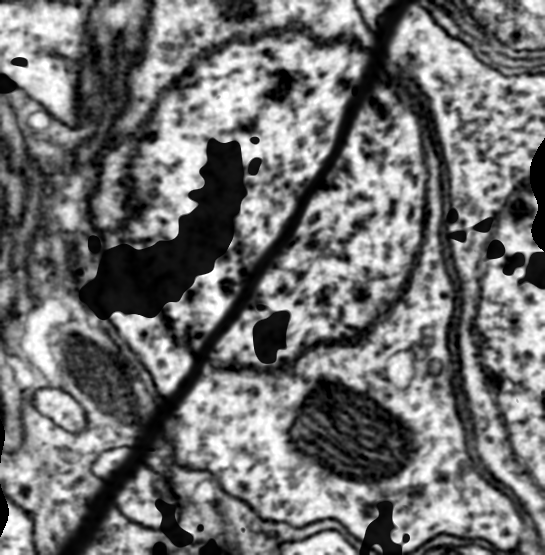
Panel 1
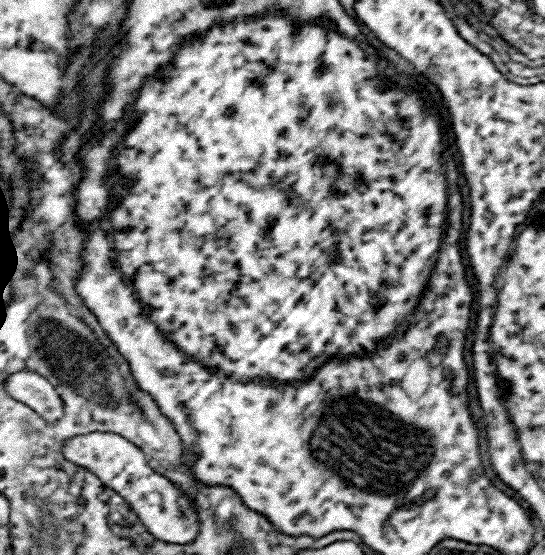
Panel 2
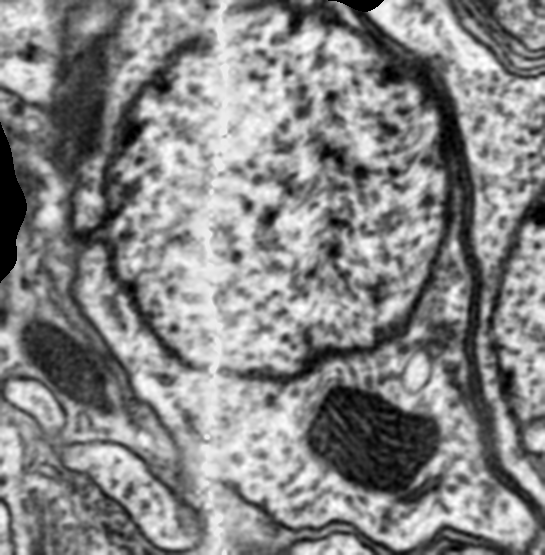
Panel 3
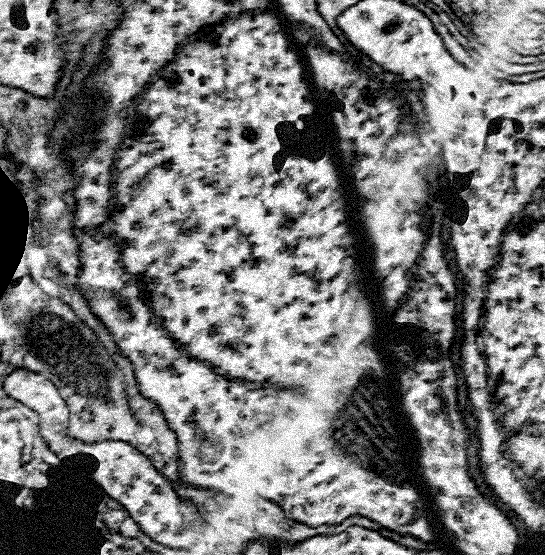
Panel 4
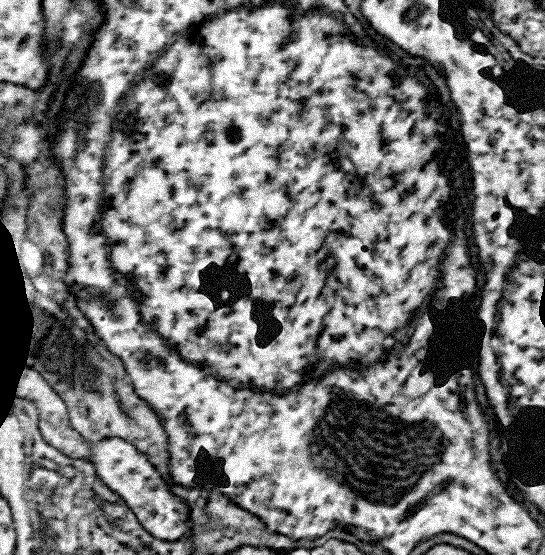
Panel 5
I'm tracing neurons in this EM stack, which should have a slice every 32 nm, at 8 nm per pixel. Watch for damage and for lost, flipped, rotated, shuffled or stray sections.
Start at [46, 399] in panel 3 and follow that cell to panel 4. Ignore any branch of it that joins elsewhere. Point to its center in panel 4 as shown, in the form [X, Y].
[123, 473]

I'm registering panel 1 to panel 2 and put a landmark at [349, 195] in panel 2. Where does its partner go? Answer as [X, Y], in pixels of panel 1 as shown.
[338, 188]

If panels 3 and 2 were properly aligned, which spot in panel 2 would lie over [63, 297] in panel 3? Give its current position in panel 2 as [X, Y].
[63, 289]

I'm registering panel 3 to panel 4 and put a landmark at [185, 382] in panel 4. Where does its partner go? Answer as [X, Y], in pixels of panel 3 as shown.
[178, 388]

